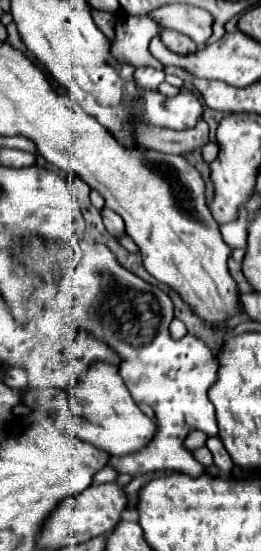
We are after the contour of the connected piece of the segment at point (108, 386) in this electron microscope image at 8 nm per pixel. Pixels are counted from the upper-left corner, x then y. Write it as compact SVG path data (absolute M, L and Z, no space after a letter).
M103 362L93 364L89 372L79 376L79 384L75 382L69 392L69 420L65 424L67 434L93 444L109 456L125 456L153 442L157 434L157 424L147 418L133 402L115 366Z

